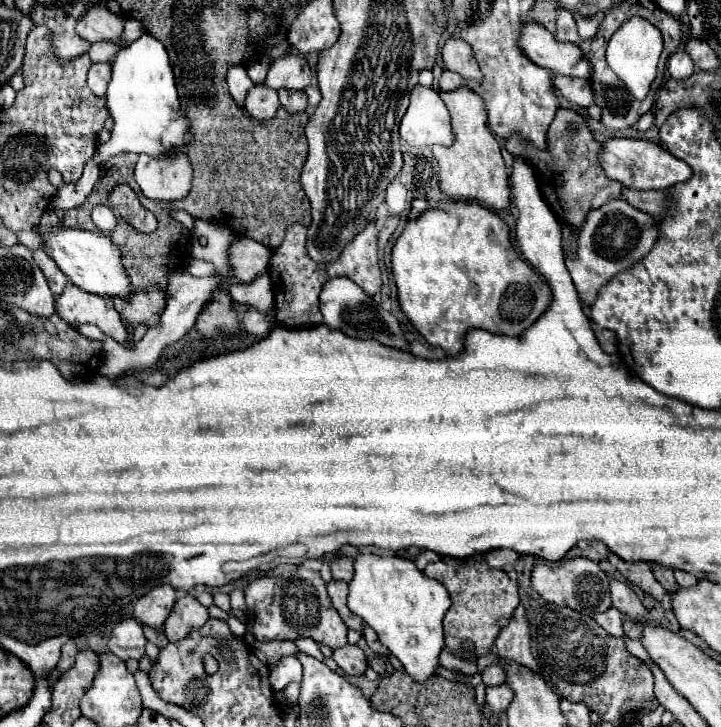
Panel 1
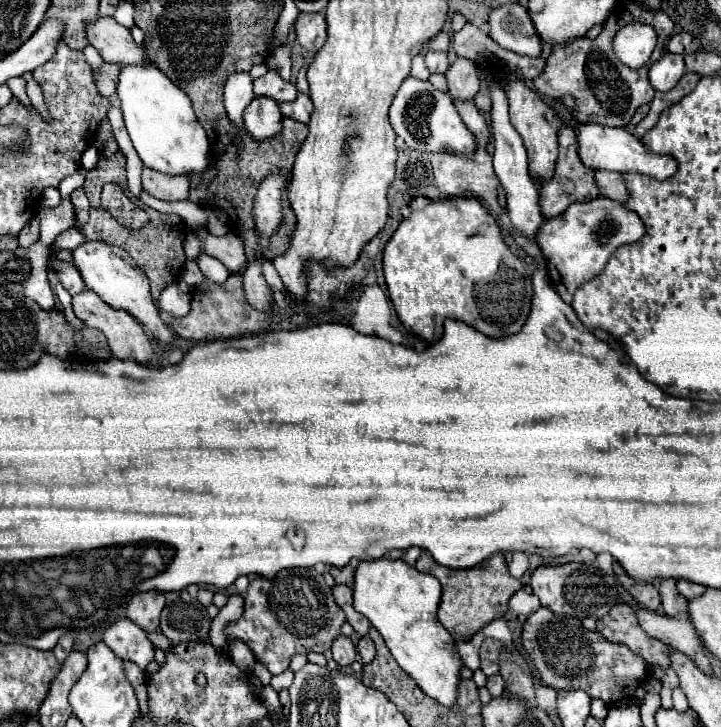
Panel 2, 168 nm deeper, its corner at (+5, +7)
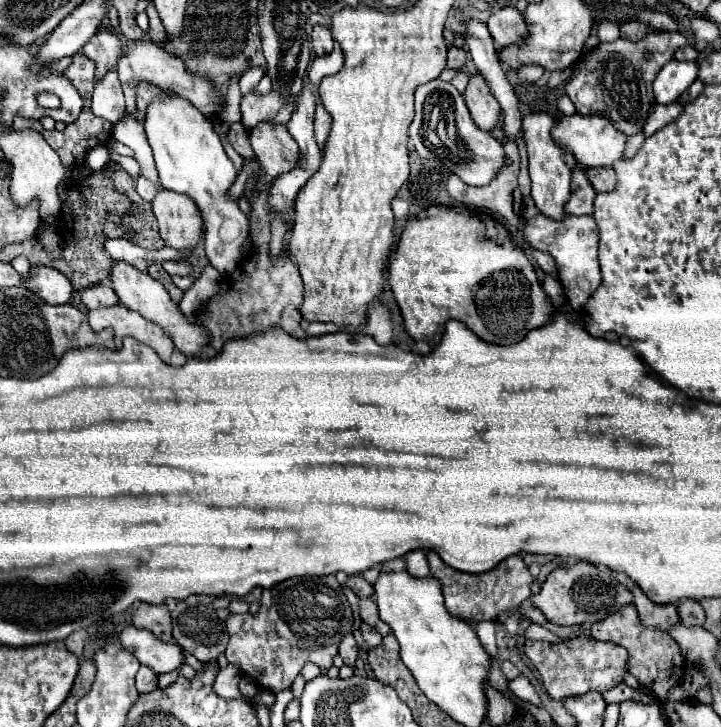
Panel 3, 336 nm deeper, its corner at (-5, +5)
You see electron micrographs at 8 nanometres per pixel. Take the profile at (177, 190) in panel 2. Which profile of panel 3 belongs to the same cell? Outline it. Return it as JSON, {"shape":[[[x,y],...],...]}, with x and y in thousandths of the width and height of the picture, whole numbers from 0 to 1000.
{"shape":[[[219,261],[211,275],[211,289],[230,338],[247,344],[272,341],[280,322],[280,297],[264,270],[239,261]]]}

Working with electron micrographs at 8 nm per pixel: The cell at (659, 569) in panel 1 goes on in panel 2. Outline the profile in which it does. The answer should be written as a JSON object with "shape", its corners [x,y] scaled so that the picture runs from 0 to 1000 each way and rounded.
{"shape":[[[929,795],[915,798],[915,801],[913,801],[913,812],[915,812],[915,820],[918,820],[918,839],[921,839],[921,845],[938,847],[938,845],[954,839],[954,836],[951,836],[951,828],[954,828],[954,825],[940,817],[940,812],[938,812],[938,798],[929,798]]]}

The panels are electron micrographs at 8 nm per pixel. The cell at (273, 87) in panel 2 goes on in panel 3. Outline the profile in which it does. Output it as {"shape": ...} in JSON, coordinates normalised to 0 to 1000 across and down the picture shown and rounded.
{"shape":[[[347,127],[336,132],[336,171],[338,176],[352,176],[363,165],[377,165],[383,171],[397,171],[413,146],[411,132],[391,132],[386,127],[355,129]]]}

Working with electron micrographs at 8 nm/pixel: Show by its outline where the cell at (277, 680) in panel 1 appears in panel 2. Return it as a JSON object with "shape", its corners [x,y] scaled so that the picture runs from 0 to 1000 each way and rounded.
{"shape":[[[397,922],[397,924],[386,927],[386,930],[377,930],[374,944],[377,944],[383,952],[388,952],[388,949],[399,949],[402,941],[405,941],[405,933],[408,933],[408,924],[405,924],[405,922]]]}

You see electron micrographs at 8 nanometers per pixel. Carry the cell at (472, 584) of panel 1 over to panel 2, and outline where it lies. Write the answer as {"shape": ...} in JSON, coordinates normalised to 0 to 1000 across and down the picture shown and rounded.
{"shape":[[[585,759],[577,773],[577,784],[594,787],[610,798],[613,823],[607,836],[607,853],[624,872],[641,875],[644,880],[652,880],[655,872],[669,867],[688,847],[699,847],[705,839],[707,820],[724,809],[724,801],[707,792],[699,762],[688,762],[671,770],[666,779],[657,779],[655,784],[627,784],[602,773],[602,768],[594,759]]]}

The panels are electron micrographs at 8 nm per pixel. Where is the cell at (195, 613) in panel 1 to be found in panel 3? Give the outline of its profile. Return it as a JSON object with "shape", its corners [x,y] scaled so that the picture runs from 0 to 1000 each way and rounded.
{"shape":[[[258,825],[247,828],[239,842],[241,880],[277,911],[300,908],[316,886],[311,853],[305,853],[294,834],[266,834]]]}

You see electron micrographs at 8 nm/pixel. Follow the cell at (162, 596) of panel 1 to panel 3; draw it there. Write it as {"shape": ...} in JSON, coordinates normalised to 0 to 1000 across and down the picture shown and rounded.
{"shape":[[[197,828],[183,847],[183,858],[189,864],[202,864],[214,875],[219,875],[225,883],[239,880],[239,853],[236,853],[236,839],[230,831],[205,831]]]}

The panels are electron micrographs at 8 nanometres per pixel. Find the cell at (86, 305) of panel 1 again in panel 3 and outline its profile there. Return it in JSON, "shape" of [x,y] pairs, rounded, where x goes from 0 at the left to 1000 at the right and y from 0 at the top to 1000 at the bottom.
{"shape":[[[169,418],[125,426],[122,443],[130,457],[139,457],[144,451],[155,451],[161,457],[161,476],[164,479],[169,476],[169,468],[175,462],[183,462],[183,465],[205,473],[230,501],[236,498],[241,473],[227,459],[227,454],[219,446],[202,440],[200,435],[191,435],[191,429],[183,429]]]}

